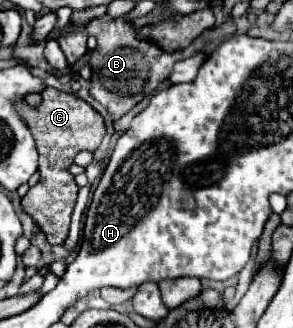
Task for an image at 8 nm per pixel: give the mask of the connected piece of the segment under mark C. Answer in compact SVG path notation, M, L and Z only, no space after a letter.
M54 88L44 90L38 106L30 106L24 102L24 98L16 98L16 112L30 128L40 152L40 182L22 198L22 210L40 226L50 244L62 244L68 236L70 214L78 196L78 186L74 176L68 172L68 166L74 162L74 156L80 150L94 152L100 146L106 134L104 118L82 98Z

